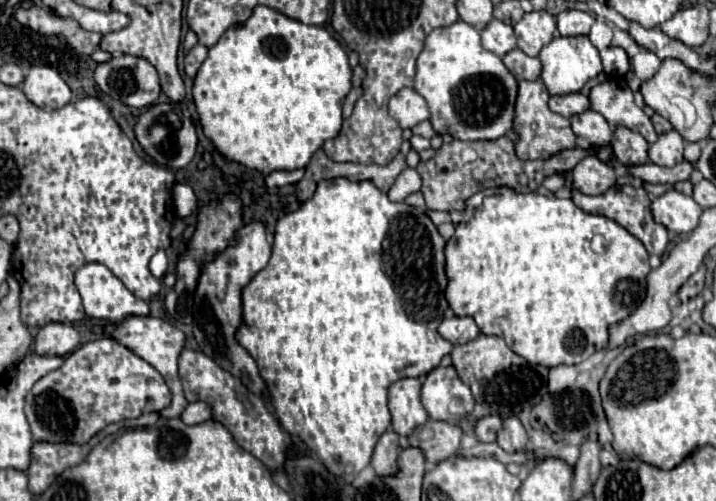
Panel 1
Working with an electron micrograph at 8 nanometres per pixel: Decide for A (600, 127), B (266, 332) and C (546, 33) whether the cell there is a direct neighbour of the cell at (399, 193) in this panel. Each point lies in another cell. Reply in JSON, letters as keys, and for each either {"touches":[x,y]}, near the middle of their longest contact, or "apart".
{"A":"apart","B":{"touches":[393,200]},"C":"apart"}

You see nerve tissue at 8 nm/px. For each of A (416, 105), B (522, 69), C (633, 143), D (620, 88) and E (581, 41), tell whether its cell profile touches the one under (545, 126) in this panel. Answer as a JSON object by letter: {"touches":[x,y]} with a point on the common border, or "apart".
{"A":"apart","B":{"touches":[529,80]},"C":"apart","D":"apart","E":{"touches":[545,86]}}

